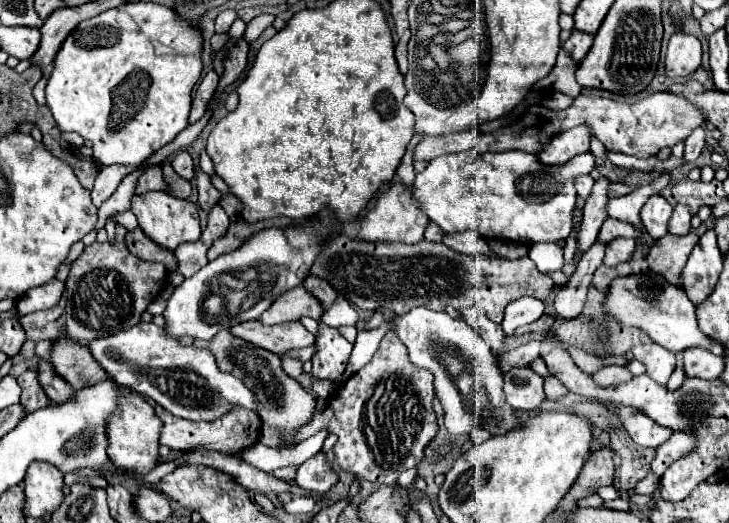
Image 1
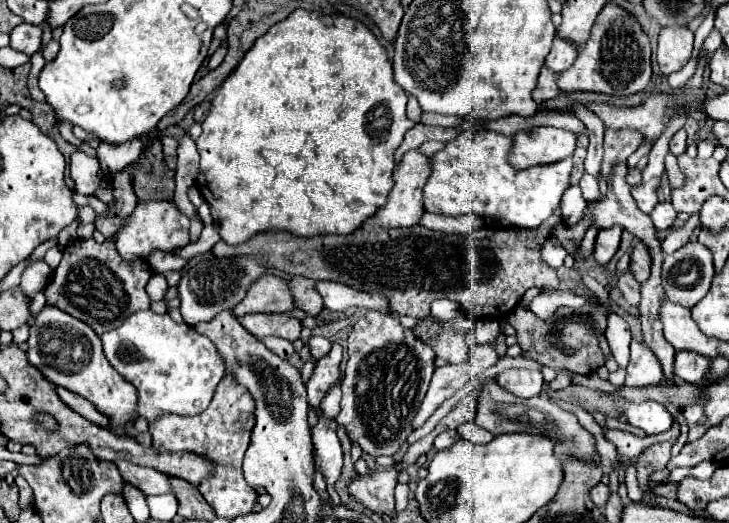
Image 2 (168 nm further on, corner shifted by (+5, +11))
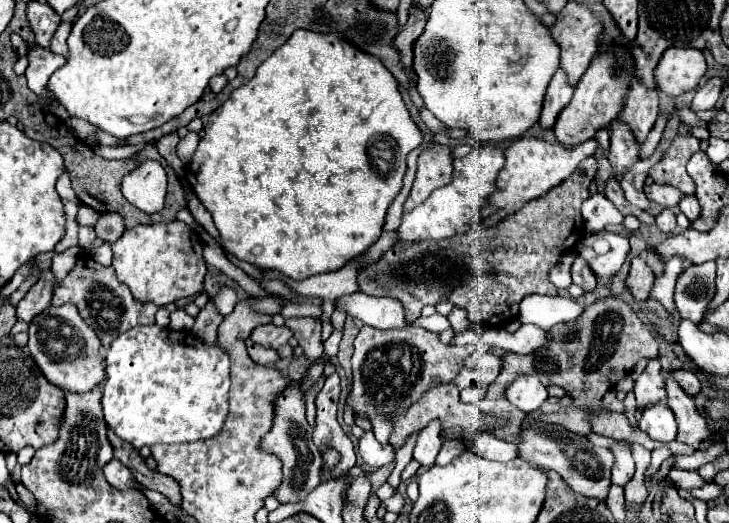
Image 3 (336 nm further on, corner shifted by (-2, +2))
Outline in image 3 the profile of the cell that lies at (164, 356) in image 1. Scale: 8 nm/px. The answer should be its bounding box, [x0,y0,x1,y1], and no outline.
[102,325,230,449]

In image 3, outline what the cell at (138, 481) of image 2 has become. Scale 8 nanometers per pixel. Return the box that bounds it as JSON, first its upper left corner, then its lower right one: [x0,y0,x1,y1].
[104,459,138,491]

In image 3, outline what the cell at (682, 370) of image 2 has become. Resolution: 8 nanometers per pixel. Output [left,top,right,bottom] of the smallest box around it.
[676,369,700,395]

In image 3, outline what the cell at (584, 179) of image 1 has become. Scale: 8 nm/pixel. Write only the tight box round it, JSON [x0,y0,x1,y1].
[582,193,624,233]

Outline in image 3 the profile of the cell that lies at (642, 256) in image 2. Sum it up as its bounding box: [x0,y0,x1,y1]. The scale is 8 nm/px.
[626,257,654,301]

